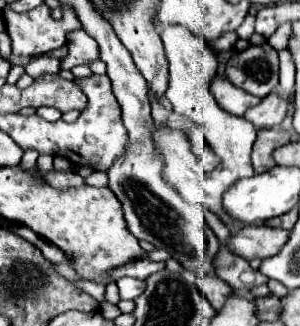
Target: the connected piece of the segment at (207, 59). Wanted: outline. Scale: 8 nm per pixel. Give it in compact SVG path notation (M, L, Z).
M154 16L154 26L162 38L166 60L170 64L166 98L172 104L174 112L184 114L186 118L190 118L194 124L198 124L204 130L204 136L208 140L212 152L220 160L220 164L216 168L220 168L224 172L224 176L234 176L234 182L254 176L250 154L252 154L252 146L256 140L256 128L246 118L232 116L216 104L214 96L210 92L210 84L216 76L218 62L216 62L214 52L210 50L210 46L206 44L204 38L194 36L194 32L190 32L178 24L162 24L160 20L156 20L156 16Z

